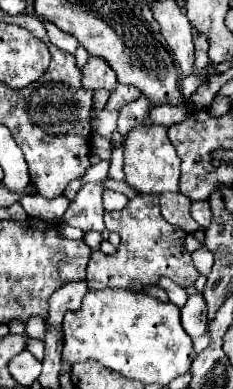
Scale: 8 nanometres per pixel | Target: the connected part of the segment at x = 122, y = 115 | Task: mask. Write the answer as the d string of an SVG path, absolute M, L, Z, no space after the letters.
M139 98L131 104L127 104L121 112L119 112L119 122L117 122L117 132L125 138L129 134L129 130L133 130L135 126L143 124L147 112L149 112L149 98Z

